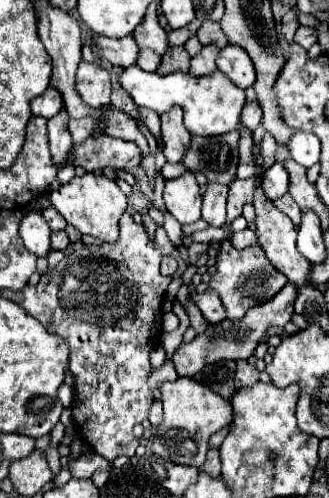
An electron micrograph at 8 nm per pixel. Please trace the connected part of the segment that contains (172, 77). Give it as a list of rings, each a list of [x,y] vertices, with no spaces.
[[[131,65],[119,75],[119,81],[123,89],[131,95],[131,99],[141,107],[149,107],[157,113],[165,113],[173,105],[179,105],[185,113],[185,127],[193,135],[203,135],[203,137],[223,135],[233,131],[239,123],[241,109],[245,105],[245,91],[239,89],[221,71],[215,71],[213,75],[205,75],[205,77],[189,77],[189,73],[173,71],[161,77],[157,73],[147,73],[137,65]]]

